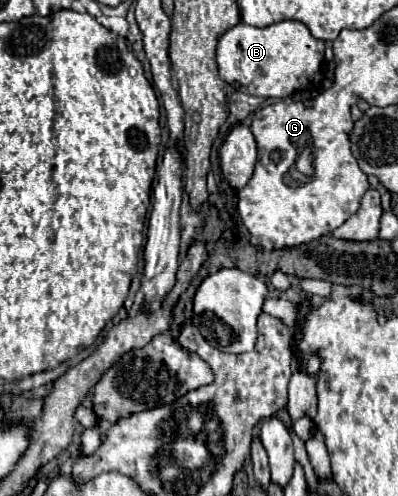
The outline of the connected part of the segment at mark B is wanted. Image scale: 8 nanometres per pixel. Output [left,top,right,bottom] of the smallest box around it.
[216,20,324,98]

